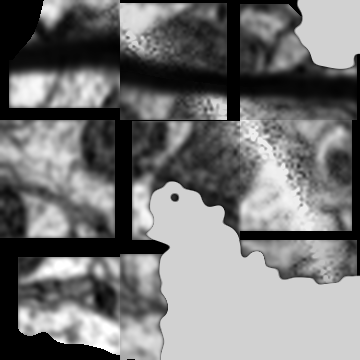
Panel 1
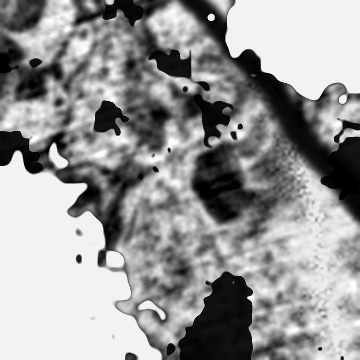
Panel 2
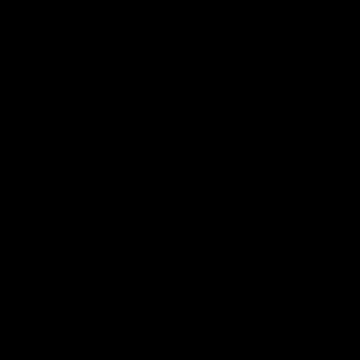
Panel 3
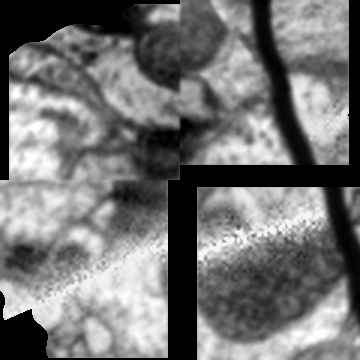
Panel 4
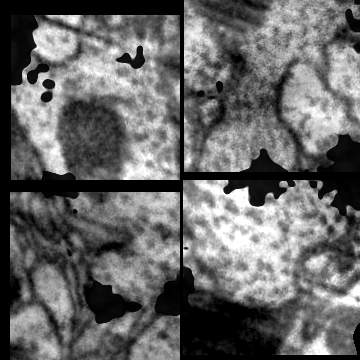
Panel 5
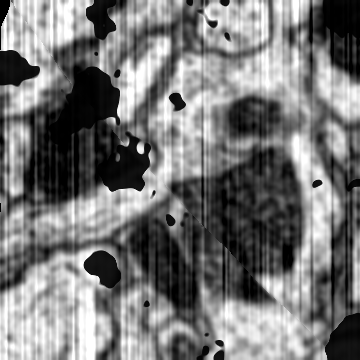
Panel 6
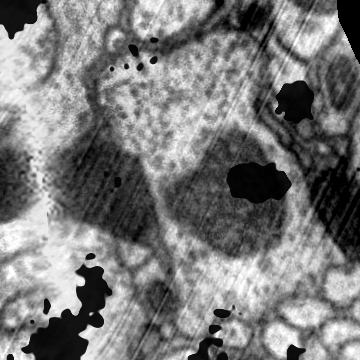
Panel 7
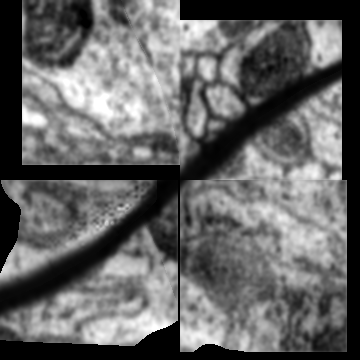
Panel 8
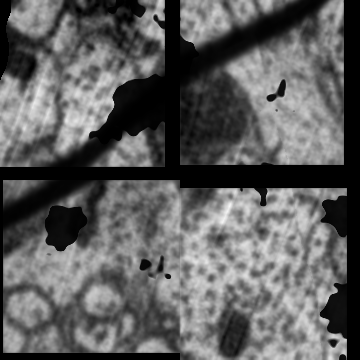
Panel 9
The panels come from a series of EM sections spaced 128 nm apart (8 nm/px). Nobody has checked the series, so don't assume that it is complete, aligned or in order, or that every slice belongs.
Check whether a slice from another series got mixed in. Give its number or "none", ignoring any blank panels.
8

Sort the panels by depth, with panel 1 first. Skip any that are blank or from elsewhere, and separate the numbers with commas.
1, 6, 4, 7, 5, 2, 9

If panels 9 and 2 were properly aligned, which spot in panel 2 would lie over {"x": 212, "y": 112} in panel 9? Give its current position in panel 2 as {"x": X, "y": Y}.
{"x": 268, "y": 164}

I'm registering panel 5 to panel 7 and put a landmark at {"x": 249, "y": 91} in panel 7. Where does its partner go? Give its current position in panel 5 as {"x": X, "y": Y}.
{"x": 88, "y": 260}

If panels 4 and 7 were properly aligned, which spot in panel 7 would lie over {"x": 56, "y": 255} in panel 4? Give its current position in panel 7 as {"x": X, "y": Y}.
{"x": 143, "y": 316}

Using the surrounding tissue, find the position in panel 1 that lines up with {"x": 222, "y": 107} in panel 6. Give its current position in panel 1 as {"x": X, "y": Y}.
{"x": 114, "y": 89}

